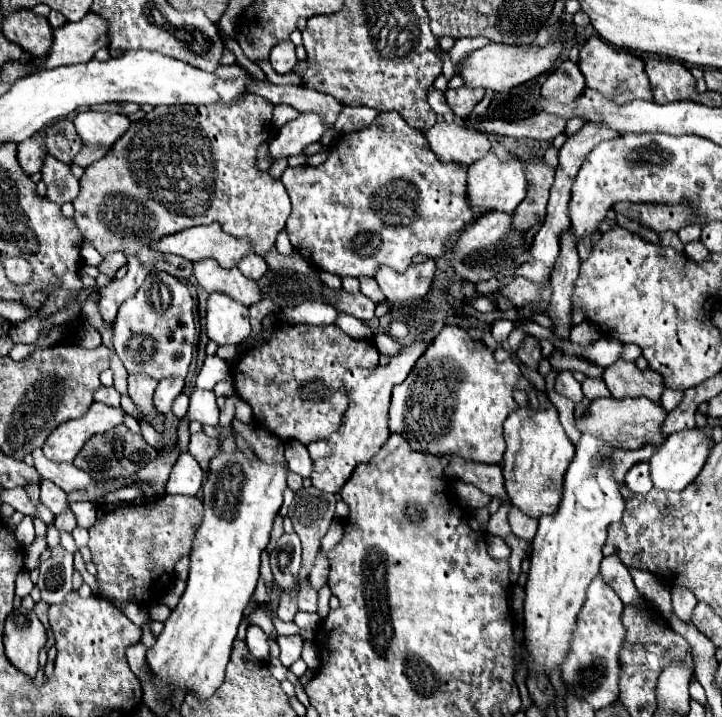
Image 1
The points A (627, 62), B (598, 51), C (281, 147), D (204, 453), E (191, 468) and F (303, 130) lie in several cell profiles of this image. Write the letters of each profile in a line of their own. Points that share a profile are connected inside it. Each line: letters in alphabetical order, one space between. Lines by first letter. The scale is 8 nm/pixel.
A B
C F
D
E

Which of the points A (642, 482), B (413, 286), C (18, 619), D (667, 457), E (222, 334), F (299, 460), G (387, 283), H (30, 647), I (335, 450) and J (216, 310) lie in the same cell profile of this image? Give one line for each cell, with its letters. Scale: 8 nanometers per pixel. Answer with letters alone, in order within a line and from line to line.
A
B G
C H
D
E J
F
I

